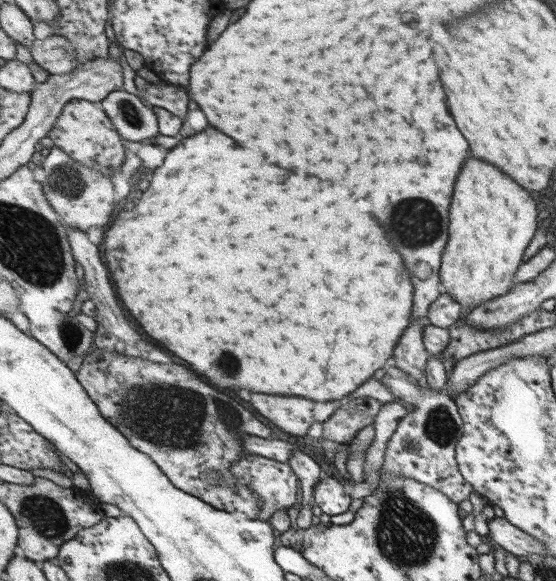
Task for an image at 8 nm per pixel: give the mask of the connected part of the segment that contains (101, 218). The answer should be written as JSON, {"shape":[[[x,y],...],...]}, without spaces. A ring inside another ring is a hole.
{"shape":[[[59,146],[51,150],[43,162],[43,167],[48,174],[43,182],[45,192],[65,226],[86,231],[95,226],[111,224],[117,206],[117,186],[110,174],[75,160]]]}

